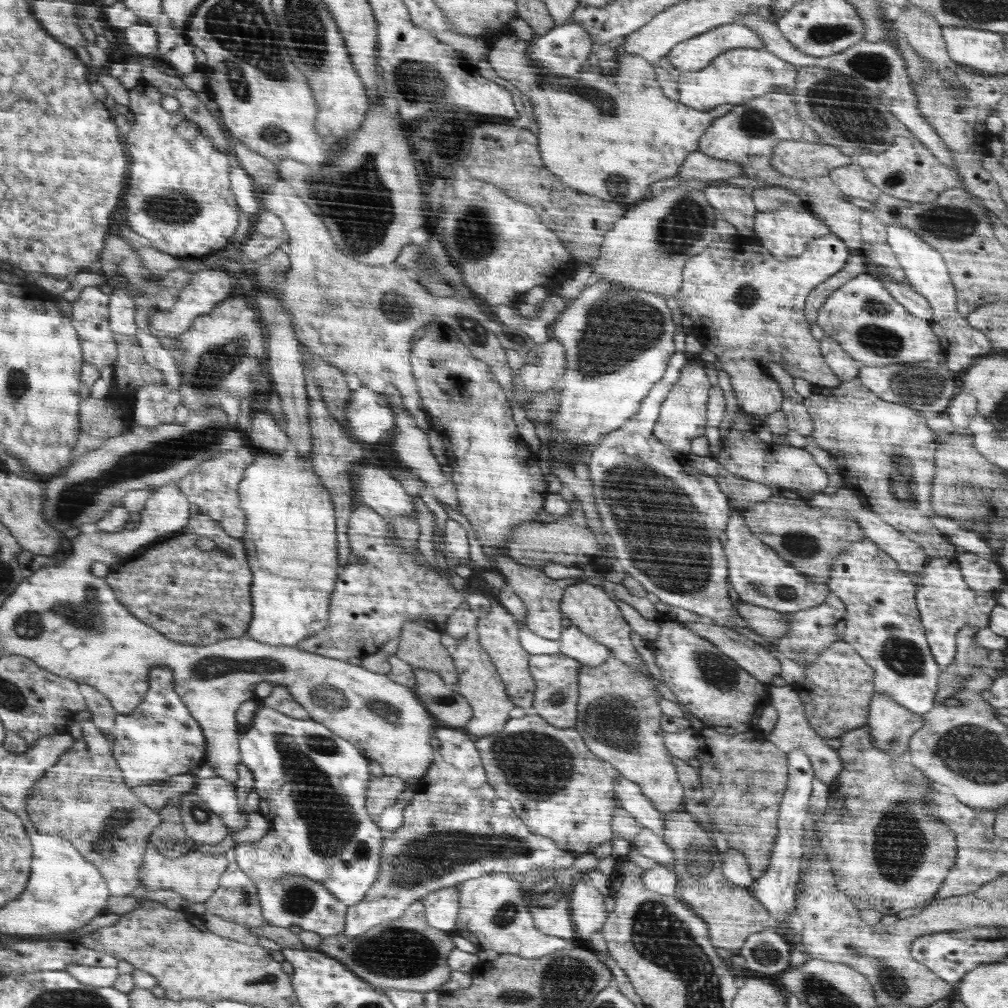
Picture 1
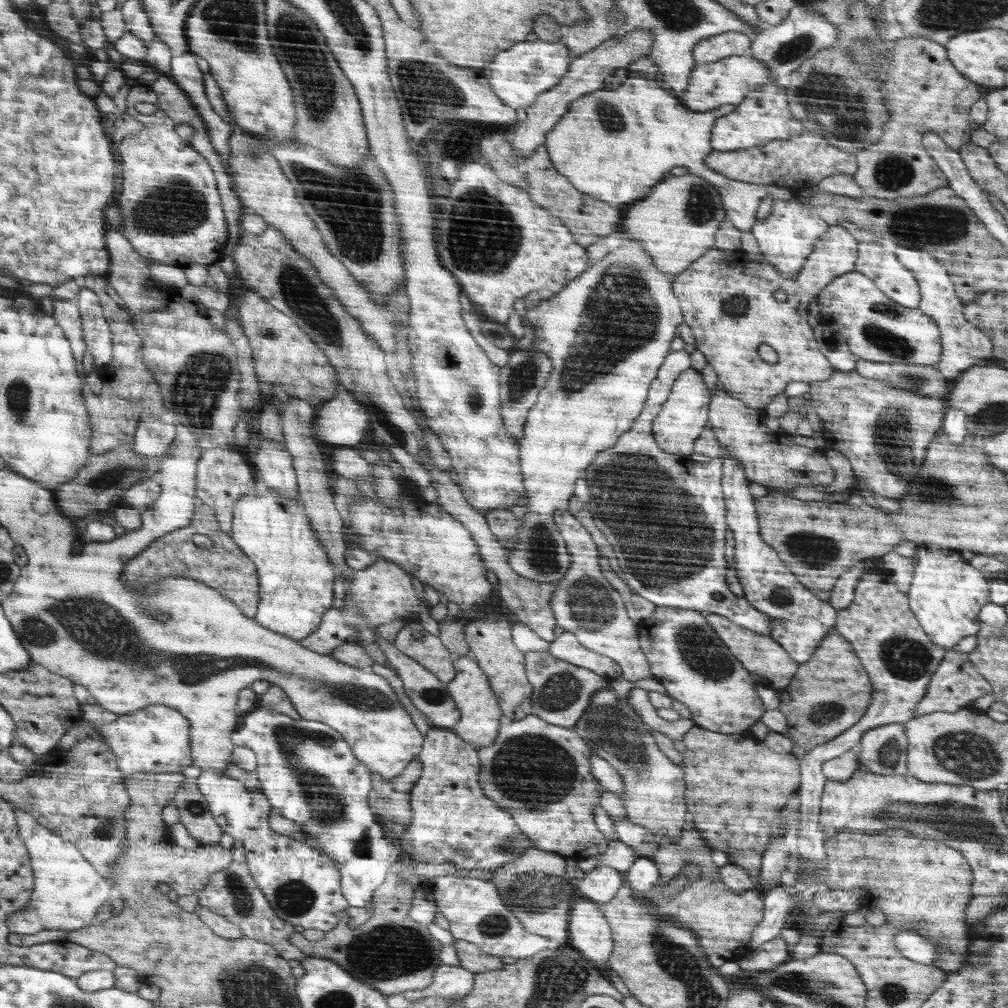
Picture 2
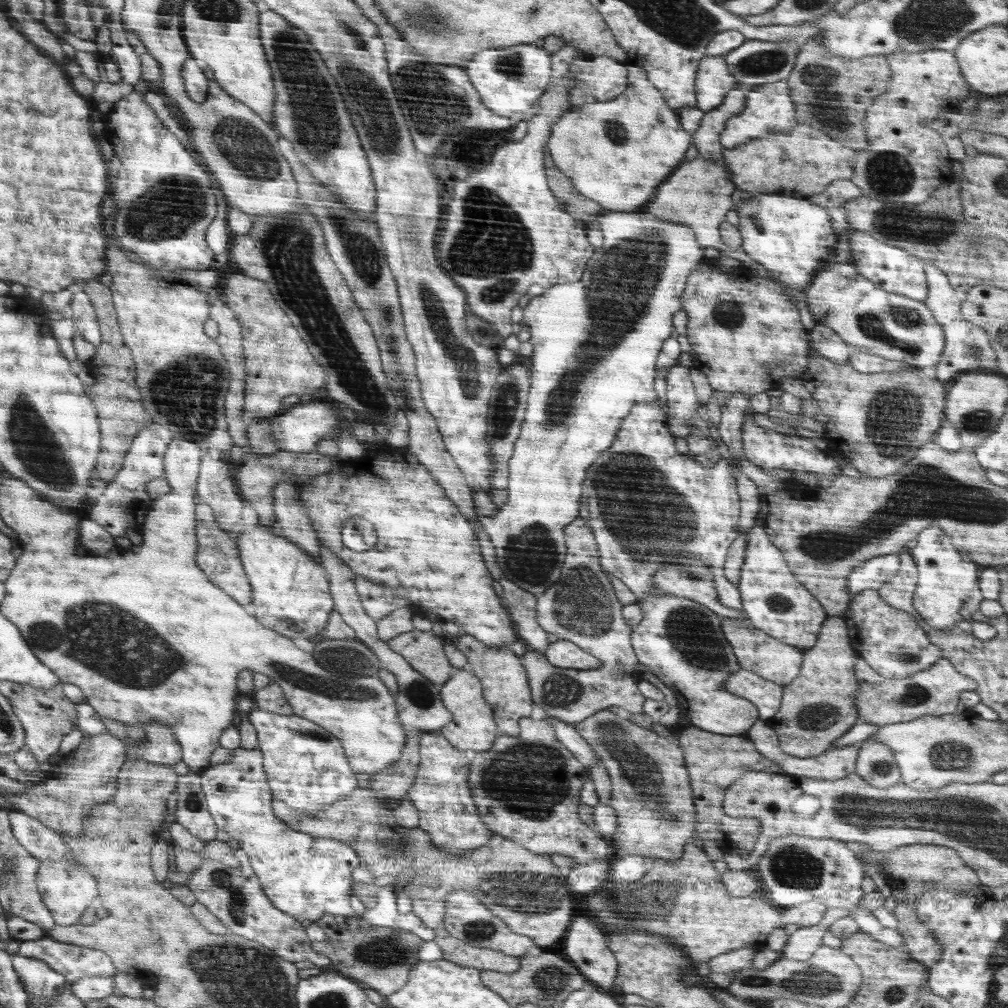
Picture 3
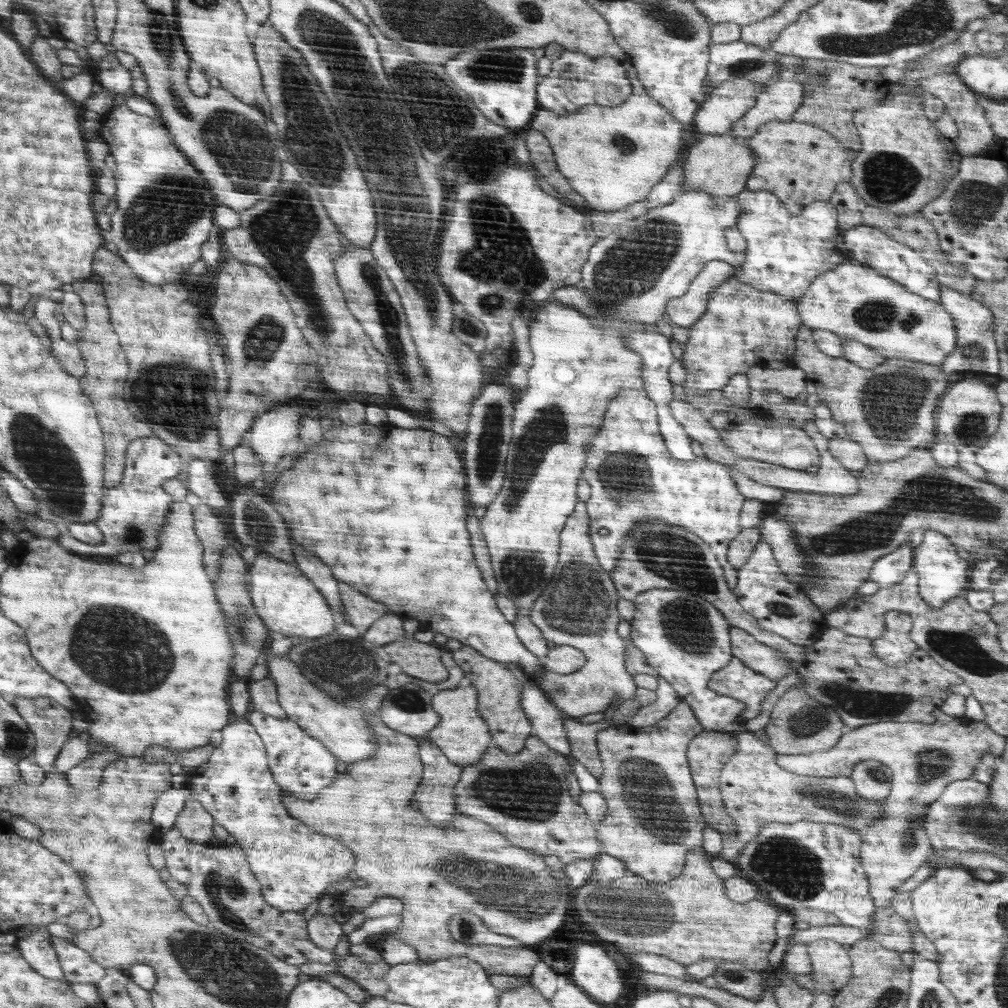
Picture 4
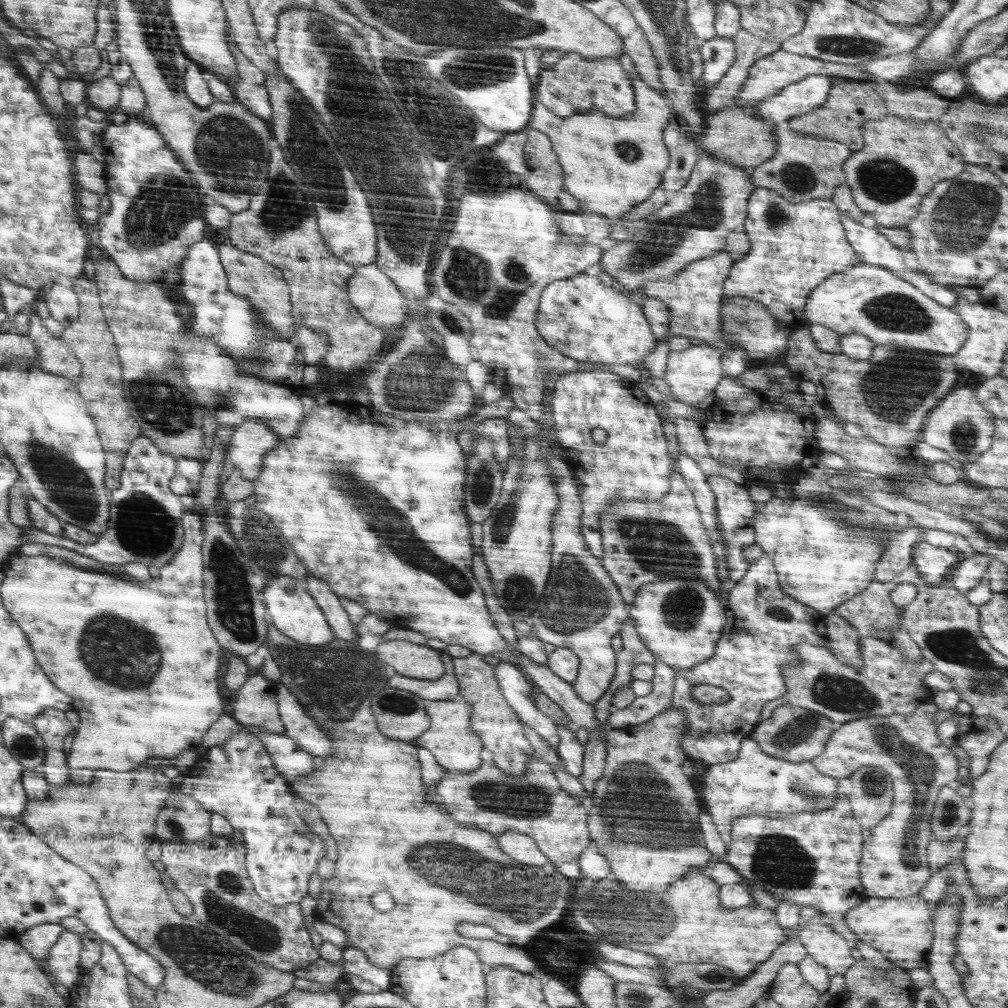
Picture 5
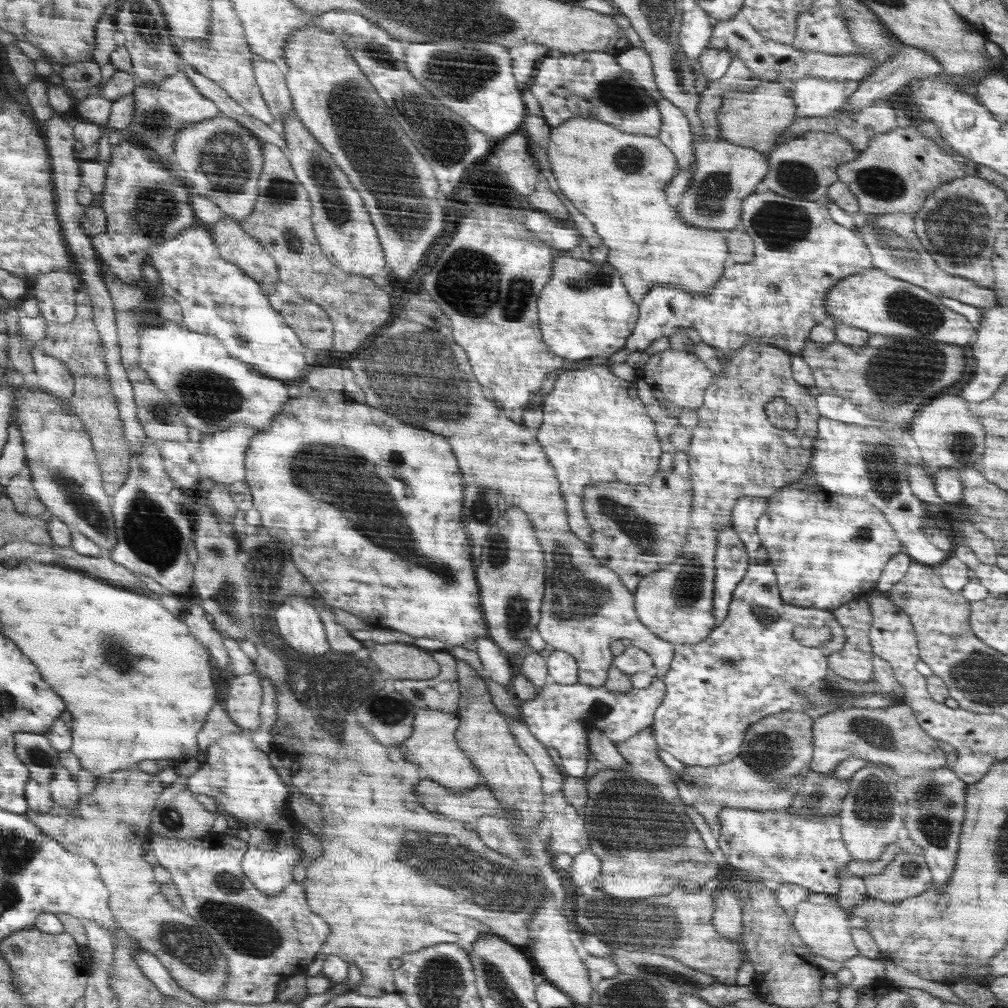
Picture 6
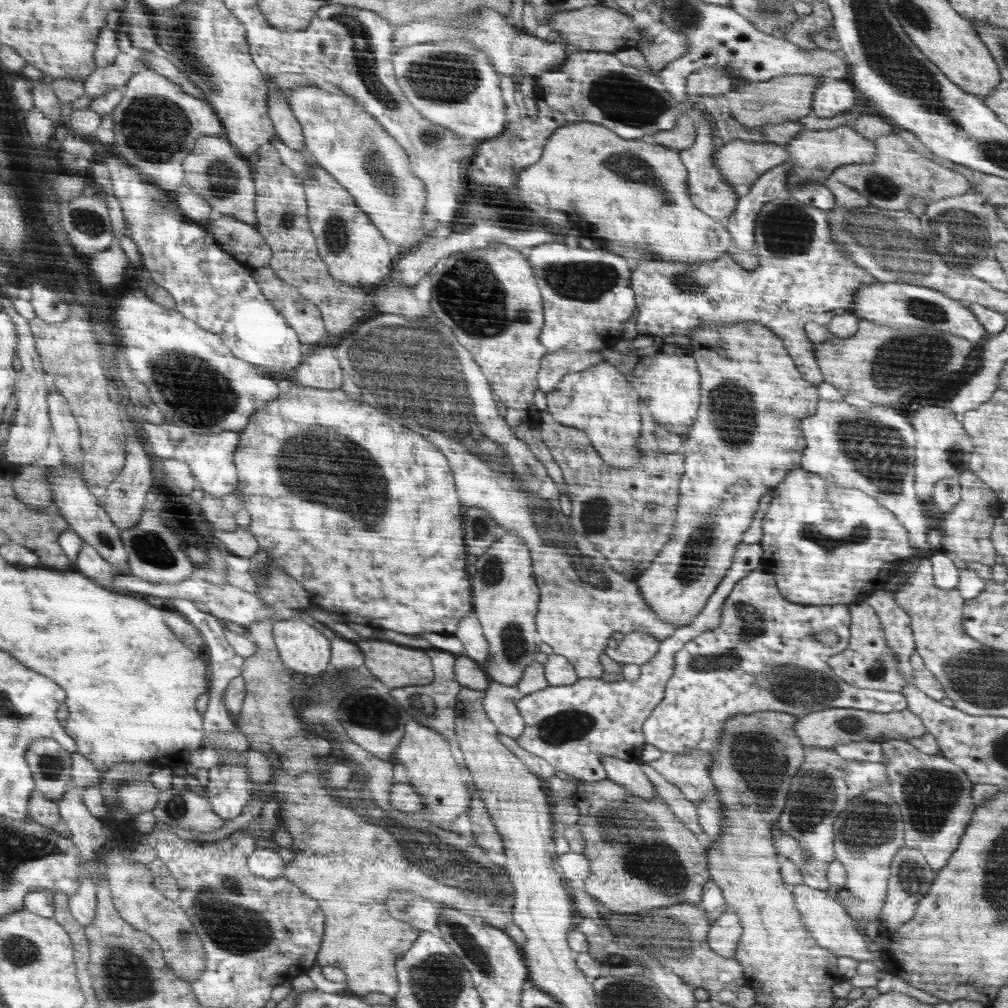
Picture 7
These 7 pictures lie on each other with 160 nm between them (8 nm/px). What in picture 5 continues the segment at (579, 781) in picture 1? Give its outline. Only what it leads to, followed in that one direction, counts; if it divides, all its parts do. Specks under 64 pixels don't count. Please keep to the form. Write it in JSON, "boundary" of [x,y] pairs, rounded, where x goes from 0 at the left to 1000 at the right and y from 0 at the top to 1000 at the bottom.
{"boundary":[[[534,750],[524,756],[524,762],[517,771],[509,771],[493,761],[488,755],[480,756],[476,763],[466,767],[441,767],[434,782],[431,784],[435,796],[447,808],[447,811],[455,816],[469,818],[475,822],[486,824],[491,829],[496,829],[504,823],[523,827],[531,832],[531,836],[545,851],[546,855],[567,855],[585,838],[583,829],[583,806],[579,800],[575,800],[566,788],[557,780],[555,773],[544,757]]]}

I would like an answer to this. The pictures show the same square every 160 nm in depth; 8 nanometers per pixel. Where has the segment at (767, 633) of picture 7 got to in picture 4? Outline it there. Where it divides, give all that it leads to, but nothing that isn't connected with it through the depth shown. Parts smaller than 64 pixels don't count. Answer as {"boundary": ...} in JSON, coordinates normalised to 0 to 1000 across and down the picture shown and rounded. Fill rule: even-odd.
{"boundary":[[[752,538],[742,559],[733,564],[733,581],[728,588],[732,591],[738,607],[750,613],[750,619],[754,623],[798,642],[812,636],[821,623],[819,611],[794,581],[782,575],[774,559],[770,558],[768,547],[762,538]],[[728,653],[722,660],[711,665],[704,675],[705,685],[739,696],[739,705],[733,710],[734,718],[746,714],[755,706],[759,692],[769,685],[770,680],[771,677]]]}

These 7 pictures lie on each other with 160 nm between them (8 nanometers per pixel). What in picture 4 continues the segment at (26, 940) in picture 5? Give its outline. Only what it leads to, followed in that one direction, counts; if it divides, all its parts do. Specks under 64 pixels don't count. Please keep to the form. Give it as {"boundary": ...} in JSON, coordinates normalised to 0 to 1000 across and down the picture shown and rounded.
{"boundary":[[[41,920],[37,925],[18,932],[18,938],[24,949],[40,966],[50,971],[63,972],[63,962],[50,931],[52,927],[47,920]]]}

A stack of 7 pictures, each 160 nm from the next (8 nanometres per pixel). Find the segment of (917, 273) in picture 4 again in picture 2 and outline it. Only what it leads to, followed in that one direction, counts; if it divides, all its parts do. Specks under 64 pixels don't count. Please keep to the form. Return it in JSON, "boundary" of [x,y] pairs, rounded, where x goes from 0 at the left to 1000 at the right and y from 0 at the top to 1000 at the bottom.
{"boundary":[[[858,237],[852,240],[848,268],[860,273],[881,296],[901,306],[912,306],[914,290],[904,268],[901,268],[881,242]]]}

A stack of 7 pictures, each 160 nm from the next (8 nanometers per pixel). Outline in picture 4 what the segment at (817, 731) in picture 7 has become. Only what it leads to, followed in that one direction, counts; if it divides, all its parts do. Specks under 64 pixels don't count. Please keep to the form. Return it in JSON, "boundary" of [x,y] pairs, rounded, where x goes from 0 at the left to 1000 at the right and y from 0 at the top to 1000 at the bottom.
{"boundary":[[[933,702],[926,705],[929,714],[926,717],[918,716],[868,716],[859,720],[853,720],[845,726],[838,726],[834,734],[827,742],[820,745],[810,745],[808,747],[783,749],[769,748],[770,758],[772,761],[789,766],[790,768],[798,768],[810,771],[840,770],[848,763],[849,759],[857,754],[873,754],[886,766],[884,774],[884,785],[877,793],[876,808],[874,812],[868,813],[866,819],[858,821],[854,826],[856,831],[855,839],[855,856],[860,865],[863,875],[864,890],[868,894],[868,899],[871,901],[879,901],[884,899],[891,904],[895,911],[902,915],[904,923],[907,925],[906,942],[915,950],[932,954],[932,944],[929,939],[913,927],[912,919],[910,918],[904,891],[902,886],[895,884],[890,886],[887,881],[907,869],[909,863],[920,855],[920,849],[926,845],[923,831],[920,830],[916,822],[916,810],[924,796],[927,796],[931,791],[935,790],[936,784],[939,782],[943,776],[956,774],[965,770],[965,766],[972,759],[974,751],[977,748],[985,748],[986,751],[992,751],[997,743],[999,731],[993,728],[988,728],[977,716],[957,714],[954,711],[945,711],[944,709],[935,706]]]}

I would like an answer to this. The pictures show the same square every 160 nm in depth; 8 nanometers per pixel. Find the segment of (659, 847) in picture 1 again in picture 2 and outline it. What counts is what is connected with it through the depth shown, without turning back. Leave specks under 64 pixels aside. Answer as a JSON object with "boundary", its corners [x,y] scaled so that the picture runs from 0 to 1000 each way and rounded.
{"boundary":[[[609,813],[612,833],[626,839],[635,850],[646,850],[654,841],[654,829],[637,818],[620,813]]]}

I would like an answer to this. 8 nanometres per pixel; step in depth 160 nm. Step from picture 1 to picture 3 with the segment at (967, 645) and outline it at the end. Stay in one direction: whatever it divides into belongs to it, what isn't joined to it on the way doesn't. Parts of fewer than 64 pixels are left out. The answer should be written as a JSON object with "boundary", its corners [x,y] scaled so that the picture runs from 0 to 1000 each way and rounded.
{"boundary":[[[848,646],[850,659],[848,669],[852,675],[852,683],[848,692],[848,700],[852,704],[852,712],[868,719],[883,719],[903,716],[917,709],[935,710],[948,706],[952,696],[952,688],[958,685],[968,685],[969,677],[961,671],[951,668],[939,653],[934,653],[921,665],[906,669],[902,673],[877,673],[873,671]]]}

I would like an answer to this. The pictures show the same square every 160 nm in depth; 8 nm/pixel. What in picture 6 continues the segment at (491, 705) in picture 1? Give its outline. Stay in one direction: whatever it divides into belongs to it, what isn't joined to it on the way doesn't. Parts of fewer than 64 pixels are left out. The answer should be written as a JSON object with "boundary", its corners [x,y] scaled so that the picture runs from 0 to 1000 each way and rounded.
{"boundary":[[[415,703],[412,708],[410,727],[407,732],[397,740],[398,744],[403,744],[405,756],[415,758],[425,768],[423,772],[436,776],[445,785],[451,787],[461,787],[470,782],[473,778],[480,776],[479,768],[468,756],[464,754],[464,748],[457,744],[452,732],[452,726],[456,719],[456,712],[452,706],[441,707],[436,704]]]}

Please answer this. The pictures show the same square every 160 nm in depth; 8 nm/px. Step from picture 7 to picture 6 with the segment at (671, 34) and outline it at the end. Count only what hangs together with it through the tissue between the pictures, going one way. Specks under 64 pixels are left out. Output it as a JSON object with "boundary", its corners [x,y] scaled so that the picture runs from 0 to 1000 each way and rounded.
{"boundary":[[[690,6],[679,16],[675,25],[674,41],[676,49],[686,61],[693,58],[705,42],[706,19],[696,7]]]}

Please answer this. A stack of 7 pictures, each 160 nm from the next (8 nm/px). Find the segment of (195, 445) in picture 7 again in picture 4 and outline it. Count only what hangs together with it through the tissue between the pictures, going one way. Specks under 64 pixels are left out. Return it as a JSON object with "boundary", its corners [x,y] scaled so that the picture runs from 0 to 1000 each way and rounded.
{"boundary":[[[281,401],[272,404],[259,411],[240,436],[247,437],[261,460],[274,460],[285,450],[292,450],[301,444],[298,419],[306,409],[296,403]]]}

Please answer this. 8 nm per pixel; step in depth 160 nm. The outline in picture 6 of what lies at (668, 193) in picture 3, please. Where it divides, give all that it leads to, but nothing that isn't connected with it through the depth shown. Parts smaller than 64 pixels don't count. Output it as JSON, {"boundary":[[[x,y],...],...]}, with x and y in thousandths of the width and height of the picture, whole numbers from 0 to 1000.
{"boundary":[[[760,80],[745,90],[719,91],[717,105],[712,113],[714,139],[763,153],[790,116],[783,82]]]}

